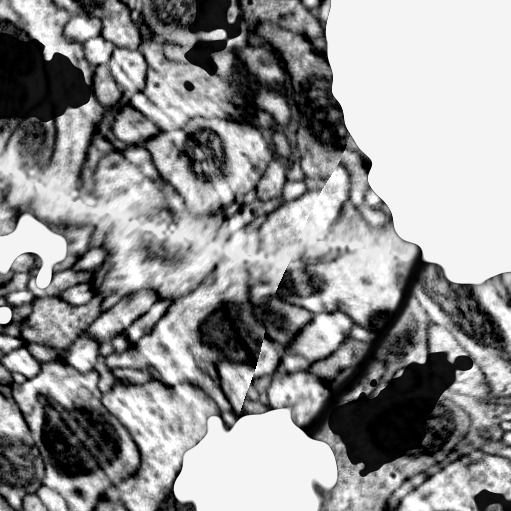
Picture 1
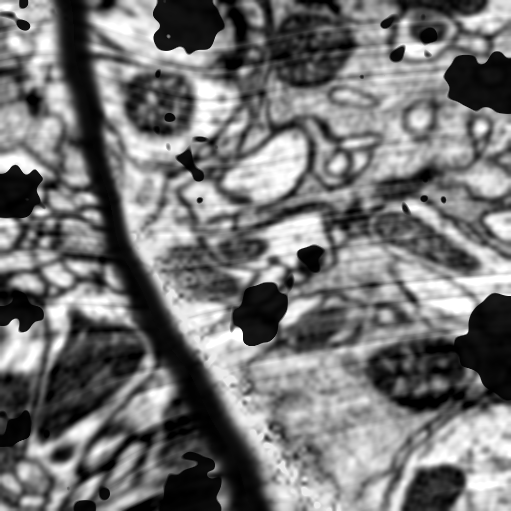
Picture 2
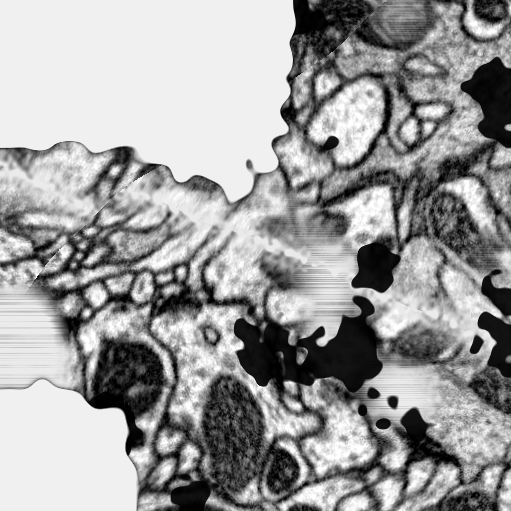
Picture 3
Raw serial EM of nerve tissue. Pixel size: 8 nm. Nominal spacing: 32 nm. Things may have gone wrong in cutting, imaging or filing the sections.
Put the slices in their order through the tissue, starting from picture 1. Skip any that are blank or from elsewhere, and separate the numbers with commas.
1, 2, 3

